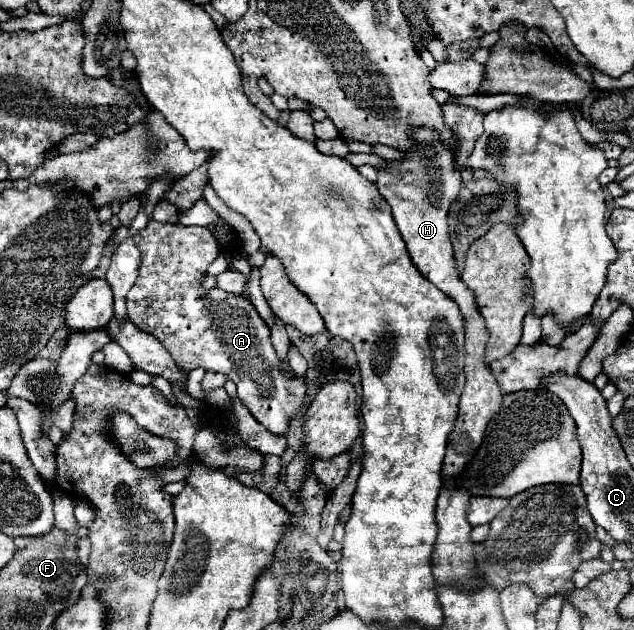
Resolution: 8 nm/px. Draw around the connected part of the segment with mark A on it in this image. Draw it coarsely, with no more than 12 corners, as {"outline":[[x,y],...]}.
{"outline":[[148,221],[128,317],[180,371],[224,373],[276,435],[304,377],[242,295],[202,289],[210,229]]}

